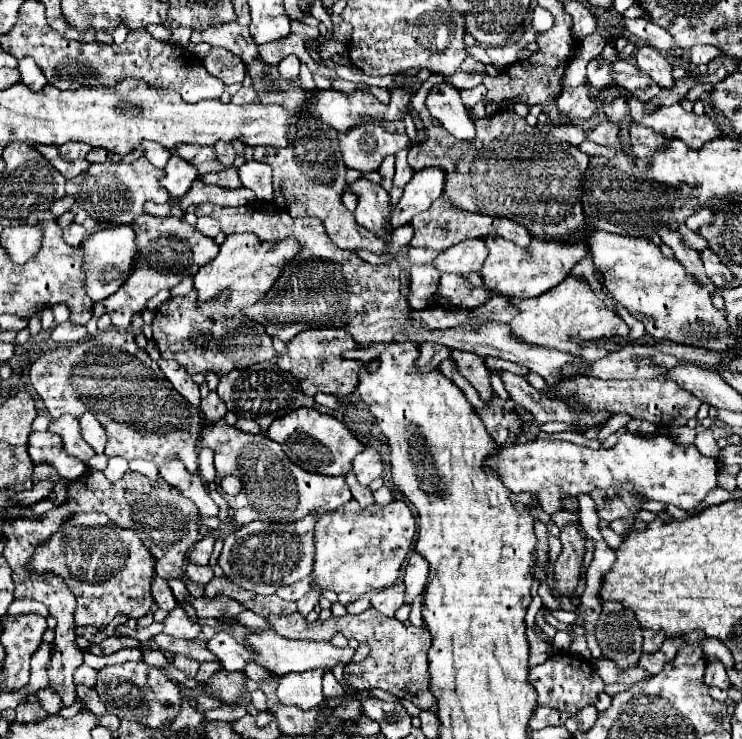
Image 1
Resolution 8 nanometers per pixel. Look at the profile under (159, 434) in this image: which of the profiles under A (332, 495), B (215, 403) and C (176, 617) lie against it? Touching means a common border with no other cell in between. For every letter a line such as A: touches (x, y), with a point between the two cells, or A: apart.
A: touches (200, 433)
B: touches (200, 413)
C: apart

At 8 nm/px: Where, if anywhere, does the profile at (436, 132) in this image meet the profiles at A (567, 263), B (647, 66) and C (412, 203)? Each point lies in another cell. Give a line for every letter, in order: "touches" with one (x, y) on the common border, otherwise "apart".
A: touches (549, 238)
B: apart
C: touches (445, 174)

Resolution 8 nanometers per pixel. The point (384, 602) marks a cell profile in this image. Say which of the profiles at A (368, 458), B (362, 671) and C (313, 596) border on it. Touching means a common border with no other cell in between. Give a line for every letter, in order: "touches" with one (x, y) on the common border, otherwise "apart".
A: apart
B: touches (381, 612)
C: apart

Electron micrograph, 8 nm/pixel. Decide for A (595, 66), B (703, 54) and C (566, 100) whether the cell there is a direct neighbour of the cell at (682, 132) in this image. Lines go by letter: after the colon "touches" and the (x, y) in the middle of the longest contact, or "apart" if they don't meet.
A: touches (605, 87)
B: apart
C: touches (595, 98)

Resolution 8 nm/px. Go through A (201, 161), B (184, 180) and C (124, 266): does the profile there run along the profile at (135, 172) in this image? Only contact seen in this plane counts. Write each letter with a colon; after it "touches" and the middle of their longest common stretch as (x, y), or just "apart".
A: apart
B: touches (163, 186)
C: touches (118, 224)

